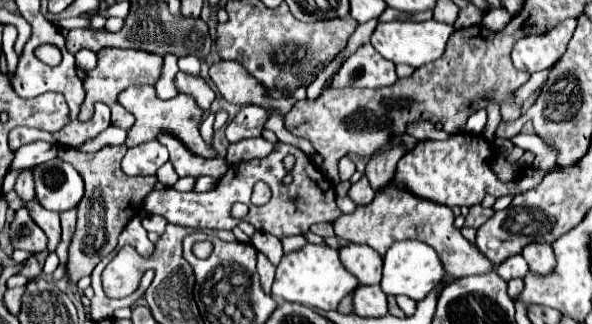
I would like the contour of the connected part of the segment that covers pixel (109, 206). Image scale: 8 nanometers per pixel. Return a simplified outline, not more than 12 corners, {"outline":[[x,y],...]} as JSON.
{"outline":[[125,144],[57,156],[85,180],[67,278],[115,250],[155,176],[123,174]]}

